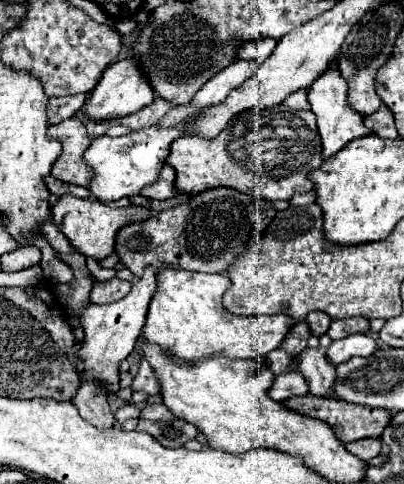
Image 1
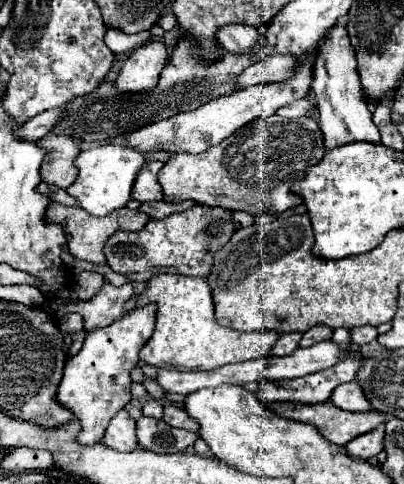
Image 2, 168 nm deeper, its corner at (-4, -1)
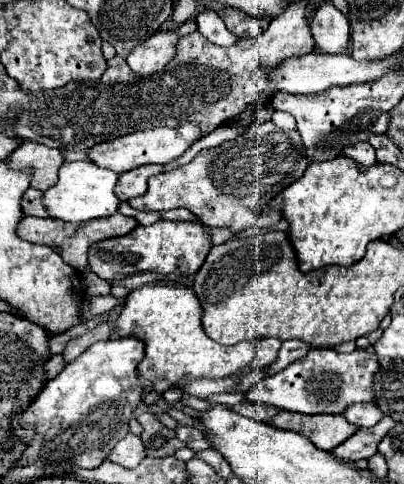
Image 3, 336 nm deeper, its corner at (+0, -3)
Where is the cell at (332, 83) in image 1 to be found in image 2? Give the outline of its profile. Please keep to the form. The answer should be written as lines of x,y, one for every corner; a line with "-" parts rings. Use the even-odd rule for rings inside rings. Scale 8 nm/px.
335,24
317,46
317,52
319,54
315,56
315,64
313,64
311,92
315,94
319,108
319,126
323,130
325,148
331,150
335,146
343,146
349,142
379,144
379,130
371,122
371,112
365,102
357,74
355,48
349,40
347,28
343,24

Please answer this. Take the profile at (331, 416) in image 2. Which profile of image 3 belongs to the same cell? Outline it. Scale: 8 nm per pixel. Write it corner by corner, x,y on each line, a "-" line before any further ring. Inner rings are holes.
243,400
243,404
233,408
237,414
253,418
257,422
271,424
281,430
293,430
309,438
321,450
333,450
343,444
349,436
353,436
359,428
347,422
341,414
319,414
319,416
303,416
295,412
287,412
281,408
251,404
251,400

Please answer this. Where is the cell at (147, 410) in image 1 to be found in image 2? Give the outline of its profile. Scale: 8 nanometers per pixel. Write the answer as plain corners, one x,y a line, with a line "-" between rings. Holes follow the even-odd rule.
167,406
165,412
163,412
163,420
165,420
169,426
185,428
185,430
191,430
191,432
199,432
199,424
197,424
193,418
189,418
189,414
187,414
183,408

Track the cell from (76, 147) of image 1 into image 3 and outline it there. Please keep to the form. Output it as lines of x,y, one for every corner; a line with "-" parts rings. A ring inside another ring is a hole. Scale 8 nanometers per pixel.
27,140
9,156
9,164
11,168
35,168
31,188
45,192
57,182
57,172
63,164
63,154
57,148
49,148
39,142

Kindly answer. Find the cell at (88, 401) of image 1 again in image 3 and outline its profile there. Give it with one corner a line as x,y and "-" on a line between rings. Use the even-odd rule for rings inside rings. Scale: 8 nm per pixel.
127,434
123,440
119,440
115,444
115,448
109,452
109,460
115,464
121,464
125,468
135,468
135,464
139,464
145,458
145,448
139,436
135,434

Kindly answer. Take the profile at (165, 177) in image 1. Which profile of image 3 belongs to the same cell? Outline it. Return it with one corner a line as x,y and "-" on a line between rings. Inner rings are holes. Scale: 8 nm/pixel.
139,166
129,172
123,172
119,176
119,184
115,188
115,194
123,202
137,198
137,196
143,196
147,192
147,180
159,172
163,172
163,166

